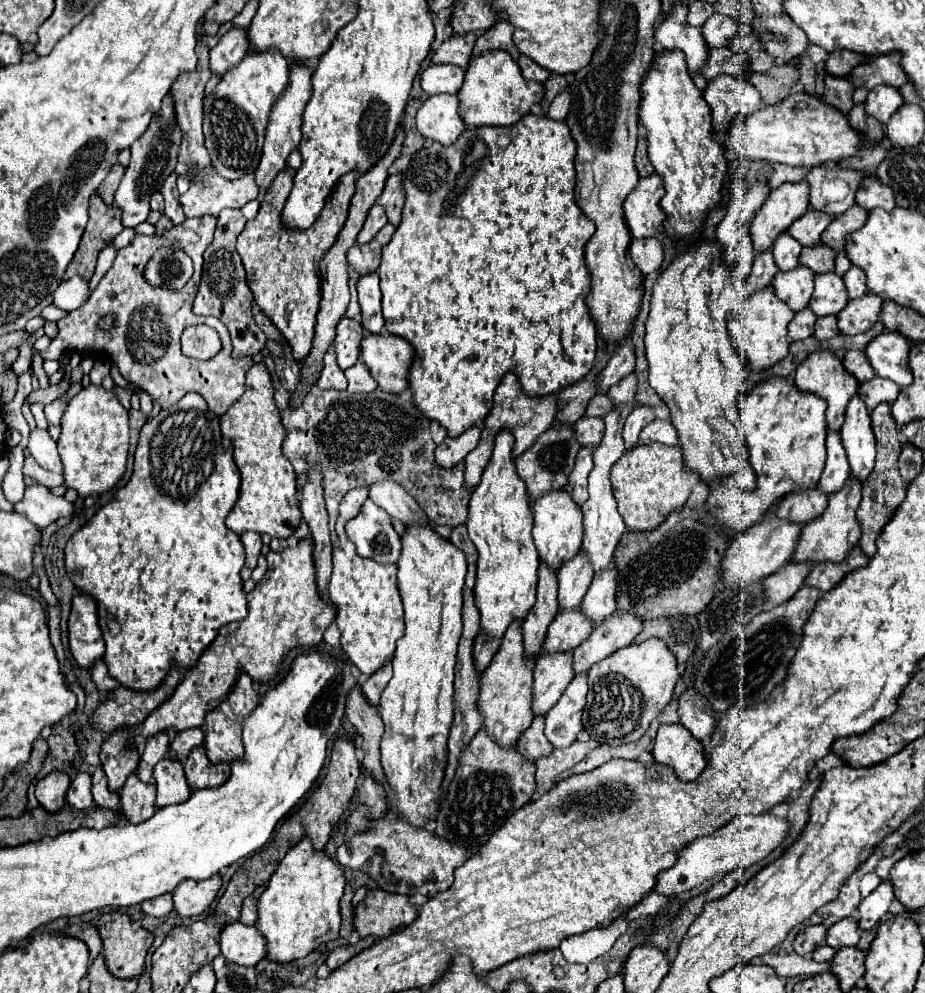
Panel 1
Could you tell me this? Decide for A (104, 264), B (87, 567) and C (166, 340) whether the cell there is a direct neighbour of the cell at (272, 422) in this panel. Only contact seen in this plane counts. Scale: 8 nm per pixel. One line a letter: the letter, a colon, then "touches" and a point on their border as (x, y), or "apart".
A: apart
B: touches (240, 478)
C: touches (242, 393)

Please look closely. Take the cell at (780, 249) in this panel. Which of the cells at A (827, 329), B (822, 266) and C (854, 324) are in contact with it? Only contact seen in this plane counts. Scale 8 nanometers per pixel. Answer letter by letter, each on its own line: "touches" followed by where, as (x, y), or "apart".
A: apart
B: touches (799, 254)
C: apart

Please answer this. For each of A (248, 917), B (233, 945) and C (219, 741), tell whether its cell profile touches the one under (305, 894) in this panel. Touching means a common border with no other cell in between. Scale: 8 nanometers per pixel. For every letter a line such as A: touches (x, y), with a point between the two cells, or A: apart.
A: touches (257, 912)
B: touches (264, 938)
C: apart

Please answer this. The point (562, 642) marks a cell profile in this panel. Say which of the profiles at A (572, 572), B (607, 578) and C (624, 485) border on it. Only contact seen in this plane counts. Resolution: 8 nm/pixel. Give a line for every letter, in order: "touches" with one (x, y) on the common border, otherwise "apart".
A: touches (570, 608)
B: touches (585, 616)
C: apart

